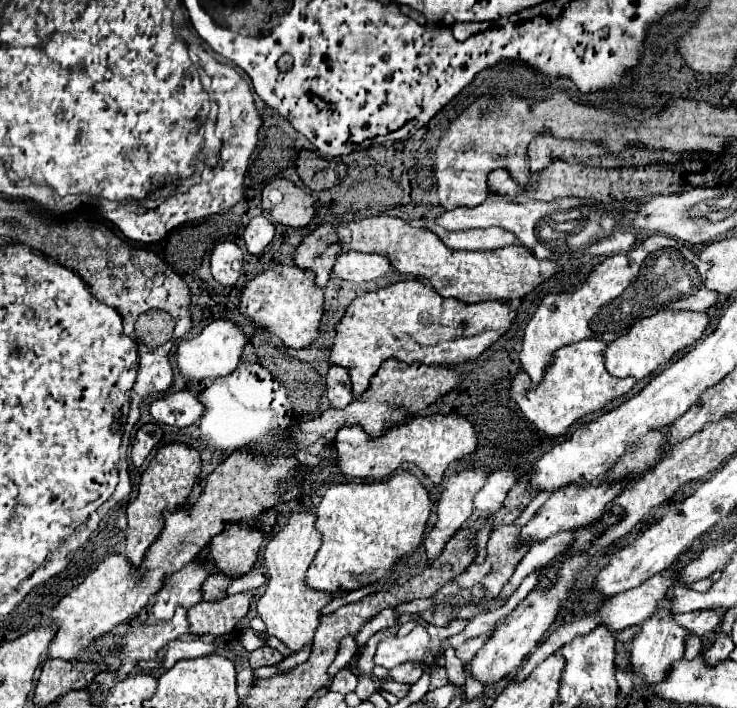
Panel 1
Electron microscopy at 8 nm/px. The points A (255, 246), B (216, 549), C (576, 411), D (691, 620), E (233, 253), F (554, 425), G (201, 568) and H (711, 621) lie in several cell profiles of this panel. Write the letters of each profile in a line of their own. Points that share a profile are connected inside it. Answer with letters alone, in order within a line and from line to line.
A
B
C F
D H
E
G

